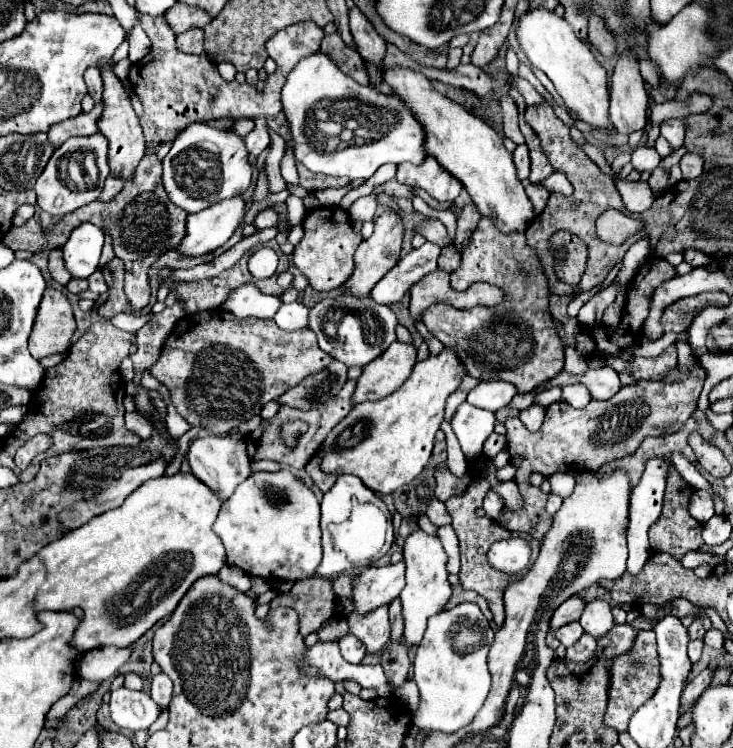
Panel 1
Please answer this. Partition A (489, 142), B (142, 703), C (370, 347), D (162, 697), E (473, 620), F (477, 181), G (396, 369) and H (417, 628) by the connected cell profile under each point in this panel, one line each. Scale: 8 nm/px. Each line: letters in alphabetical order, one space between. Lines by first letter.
A F
B
C
D
E
G
H

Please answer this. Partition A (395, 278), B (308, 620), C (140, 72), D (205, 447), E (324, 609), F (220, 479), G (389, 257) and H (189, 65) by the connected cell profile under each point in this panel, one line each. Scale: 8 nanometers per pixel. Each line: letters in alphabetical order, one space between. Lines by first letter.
A
B E
C H
D F
G

